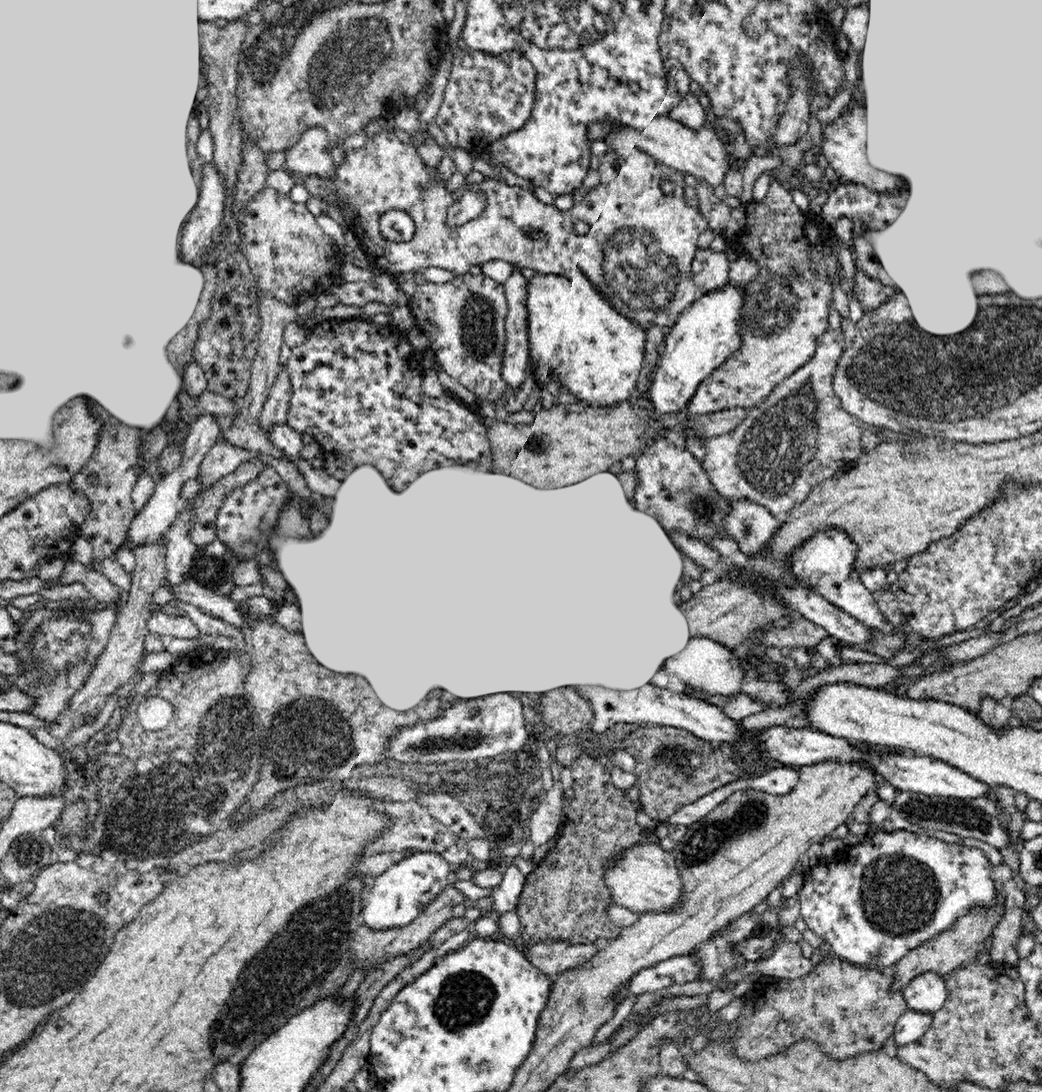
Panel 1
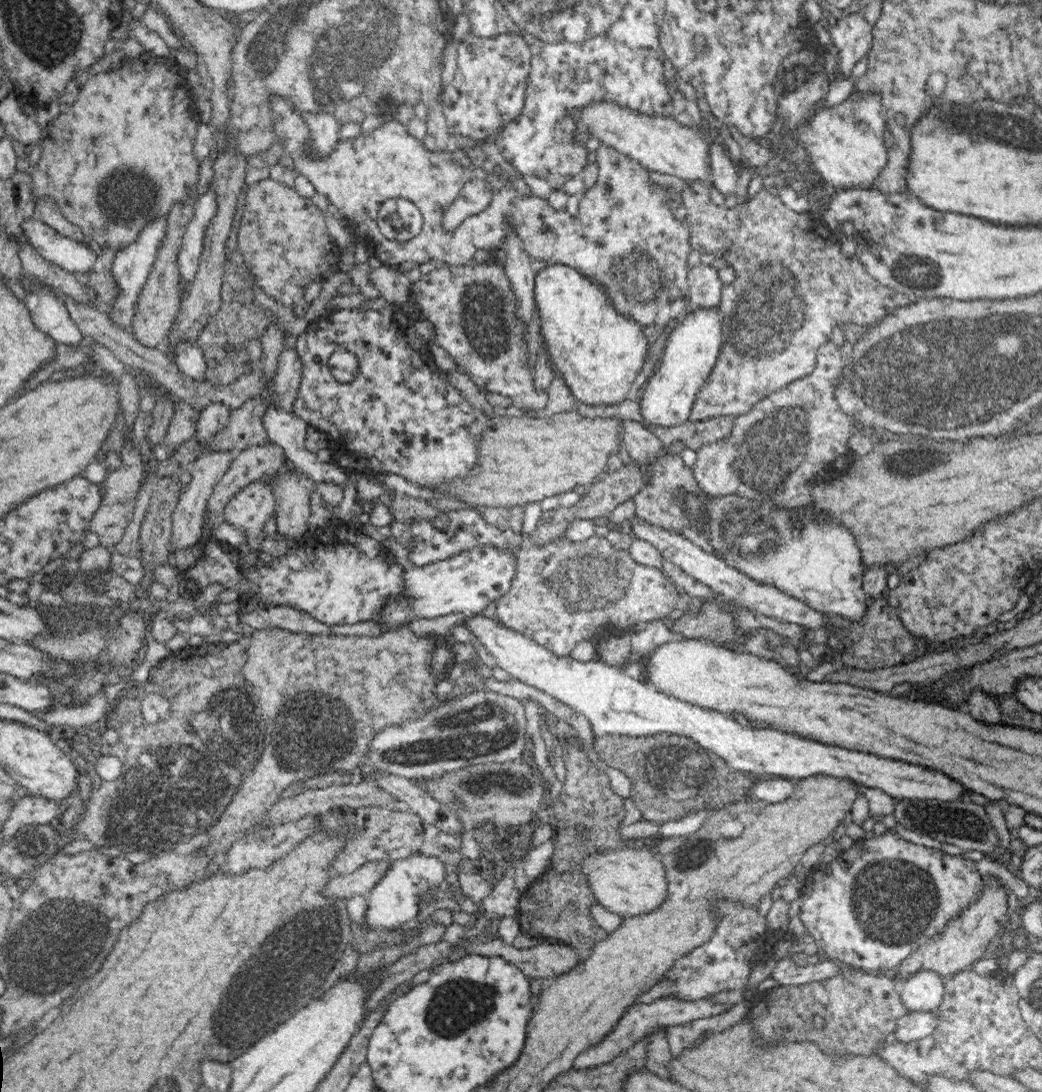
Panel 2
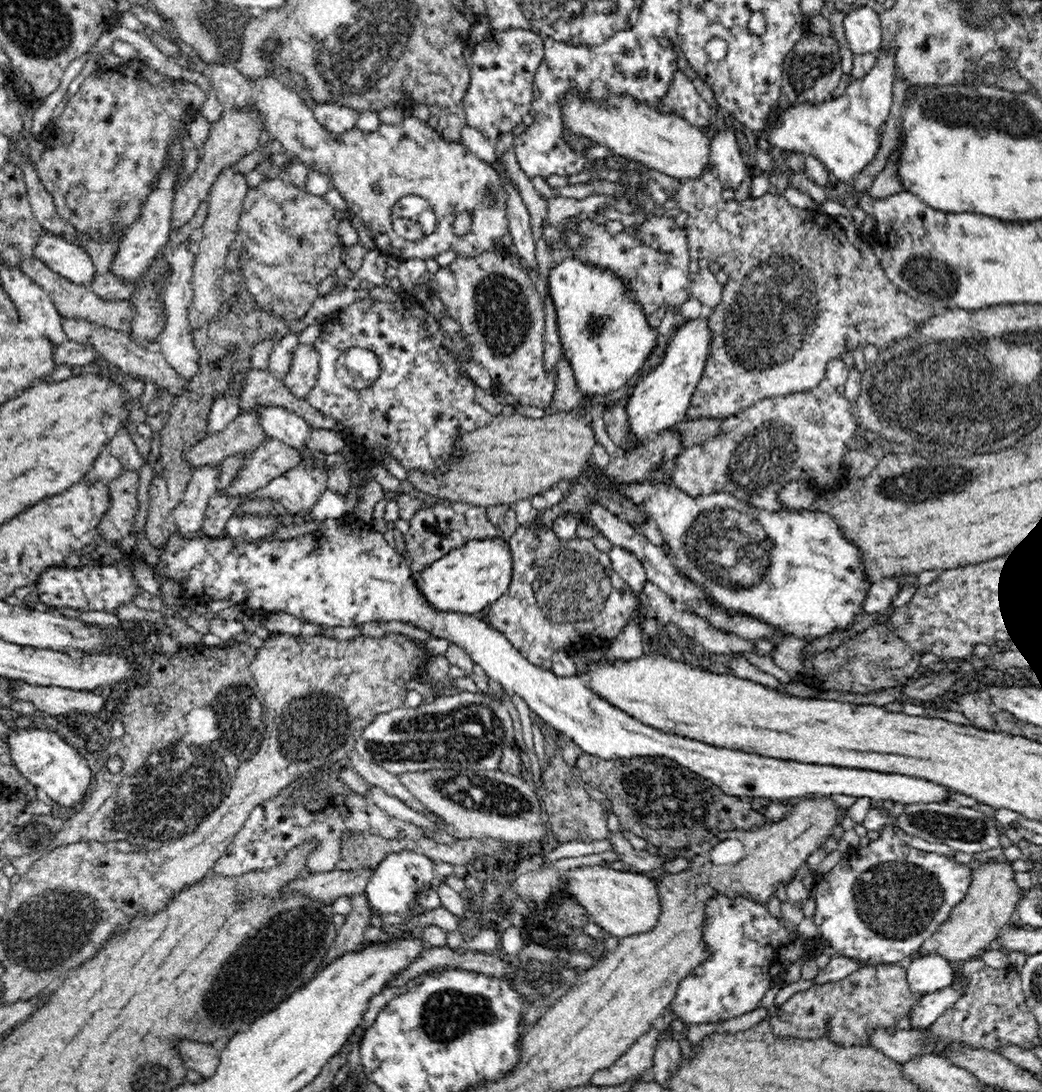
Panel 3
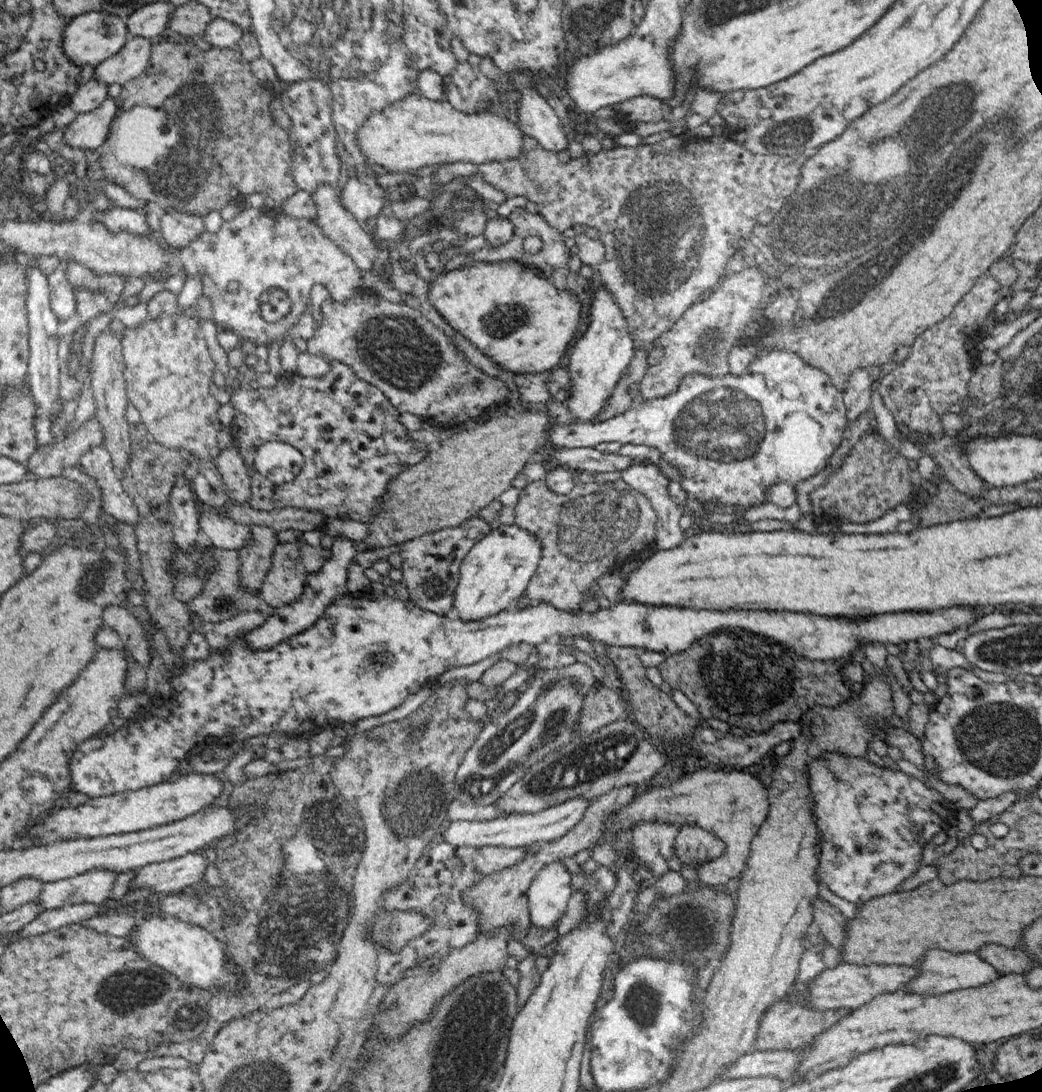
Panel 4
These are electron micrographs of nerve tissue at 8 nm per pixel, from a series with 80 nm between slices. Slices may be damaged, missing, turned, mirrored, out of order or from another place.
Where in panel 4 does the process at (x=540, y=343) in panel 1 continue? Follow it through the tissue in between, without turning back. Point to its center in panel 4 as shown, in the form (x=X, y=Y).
(x=510, y=312)

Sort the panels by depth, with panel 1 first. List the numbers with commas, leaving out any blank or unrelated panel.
1, 2, 3, 4

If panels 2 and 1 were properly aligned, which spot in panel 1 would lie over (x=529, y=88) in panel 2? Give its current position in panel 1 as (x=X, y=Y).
(x=526, y=95)

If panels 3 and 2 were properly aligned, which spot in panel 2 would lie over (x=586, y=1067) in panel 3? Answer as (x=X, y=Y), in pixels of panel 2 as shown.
(x=575, y=1047)

